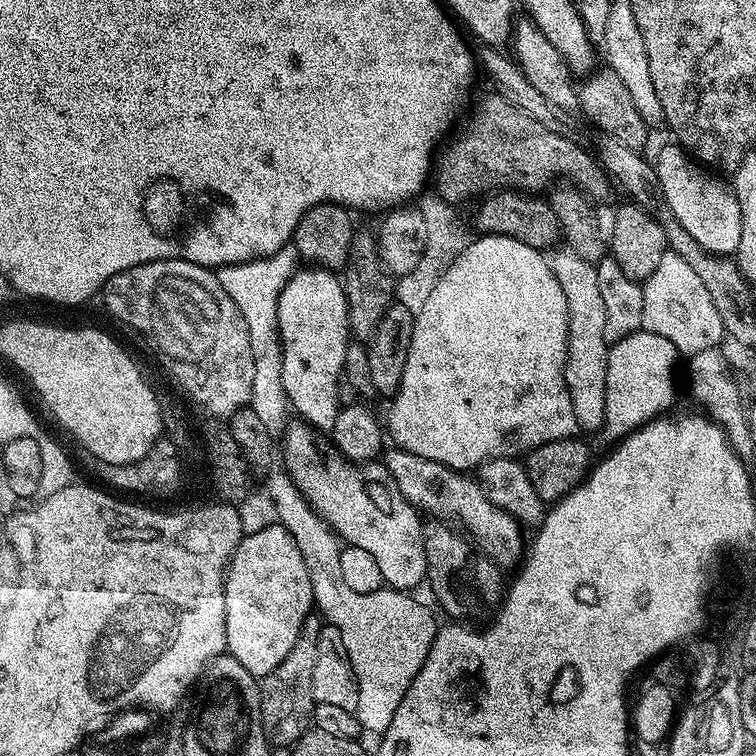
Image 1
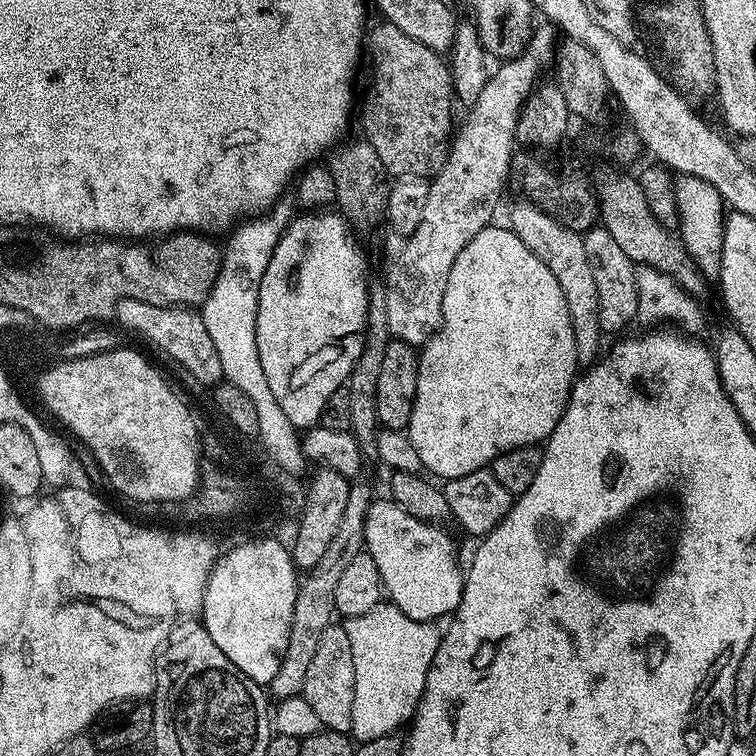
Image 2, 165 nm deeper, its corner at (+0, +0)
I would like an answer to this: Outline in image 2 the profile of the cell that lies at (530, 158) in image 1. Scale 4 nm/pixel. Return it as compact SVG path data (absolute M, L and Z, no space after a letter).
M397 26L392 28L392 44L396 44L396 48L392 48L396 56L392 56L392 60L384 56L384 60L380 60L380 68L370 68L368 89L364 92L364 109L360 112L360 120L364 123L362 136L370 142L370 146L374 146L374 150L378 150L378 158L382 158L382 166L389 177L418 175L432 178L448 156L450 133L453 131L454 91L450 64L441 53L410 38Z

